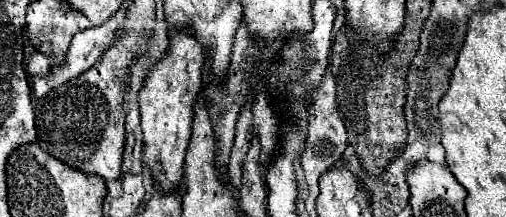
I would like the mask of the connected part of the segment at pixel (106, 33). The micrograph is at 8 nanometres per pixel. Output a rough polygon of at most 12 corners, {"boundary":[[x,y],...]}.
{"boundary":[[115,19],[79,31],[65,65],[33,77],[31,91],[49,89],[91,69],[115,41]]}

